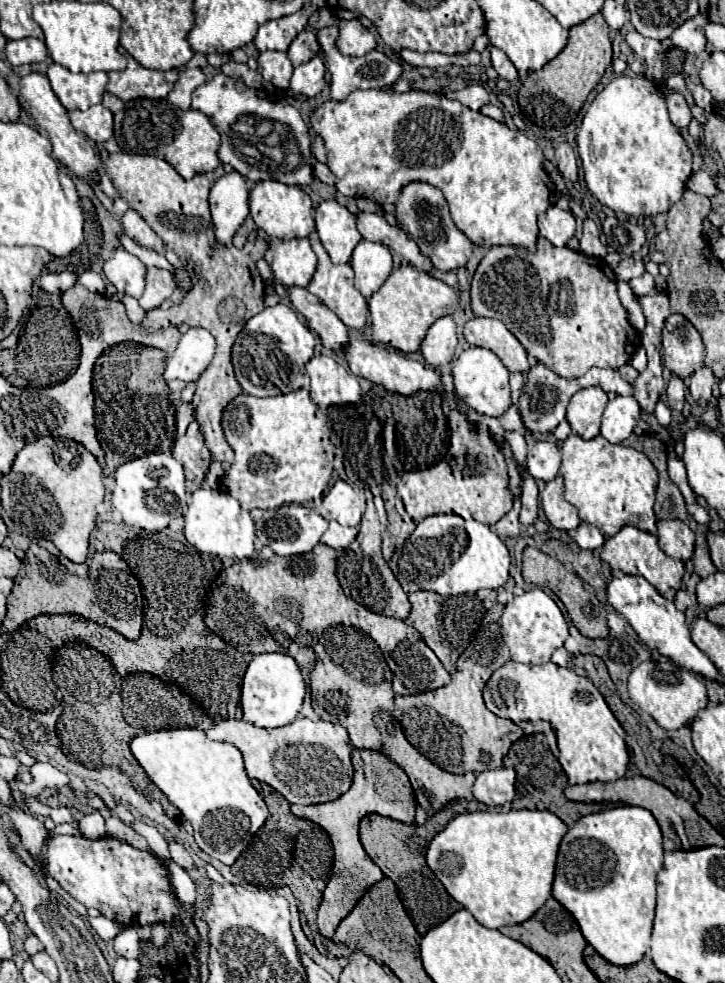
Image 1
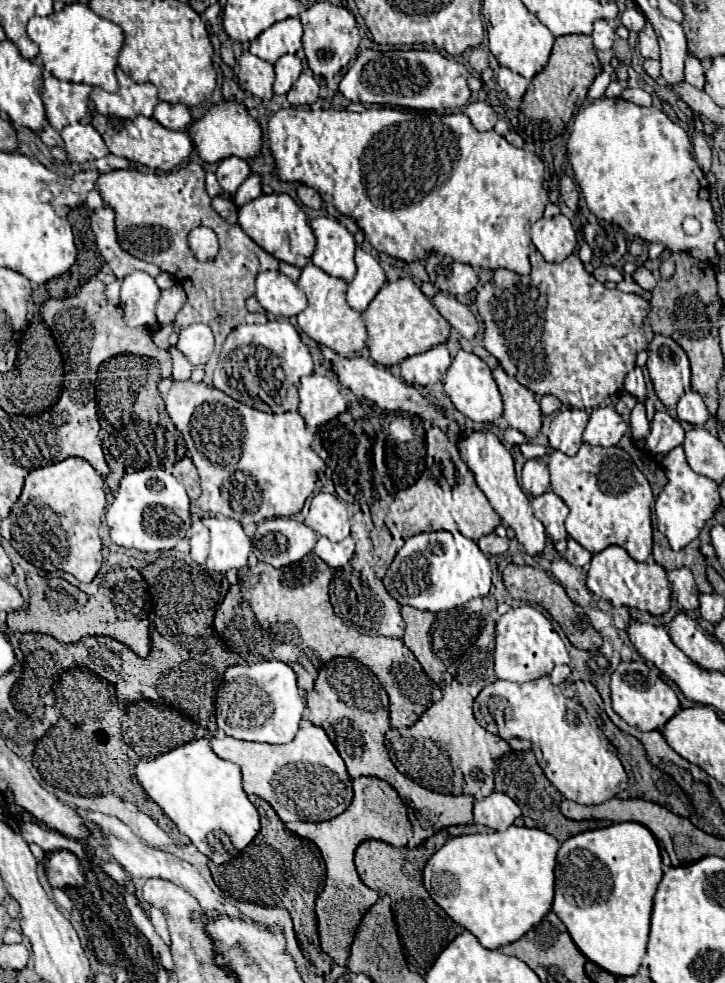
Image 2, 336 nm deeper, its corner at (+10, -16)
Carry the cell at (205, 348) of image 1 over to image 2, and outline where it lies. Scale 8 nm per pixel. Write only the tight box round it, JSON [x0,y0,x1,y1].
[175,324,213,366]

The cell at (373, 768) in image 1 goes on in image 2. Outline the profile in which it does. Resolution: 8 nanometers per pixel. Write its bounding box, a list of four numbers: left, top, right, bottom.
[285,776,411,966]

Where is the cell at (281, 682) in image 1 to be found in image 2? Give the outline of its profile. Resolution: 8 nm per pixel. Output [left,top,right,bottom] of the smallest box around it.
[215,660,305,744]

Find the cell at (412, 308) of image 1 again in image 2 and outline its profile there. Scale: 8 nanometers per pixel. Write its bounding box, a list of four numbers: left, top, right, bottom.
[361,278,451,368]

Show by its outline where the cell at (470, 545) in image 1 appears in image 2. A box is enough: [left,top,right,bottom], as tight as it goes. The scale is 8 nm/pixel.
[383,532,491,610]

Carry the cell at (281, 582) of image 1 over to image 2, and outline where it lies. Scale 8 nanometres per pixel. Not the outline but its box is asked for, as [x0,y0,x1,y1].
[213,554,431,728]

